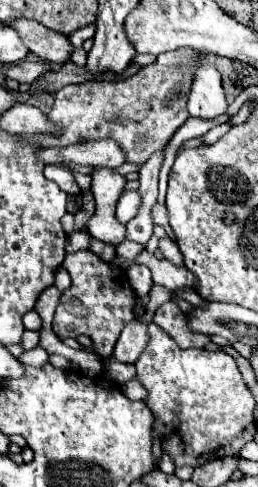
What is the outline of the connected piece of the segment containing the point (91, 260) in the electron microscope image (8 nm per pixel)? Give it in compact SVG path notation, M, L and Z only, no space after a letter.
M79 250L65 256L63 262L65 270L71 274L71 288L63 292L55 318L53 318L53 331L58 337L76 338L86 335L93 340L93 350L99 358L109 358L113 346L119 338L121 328L135 320L133 306L137 296L133 288L129 288L129 280L125 280L125 270L119 266L101 260L91 250Z

